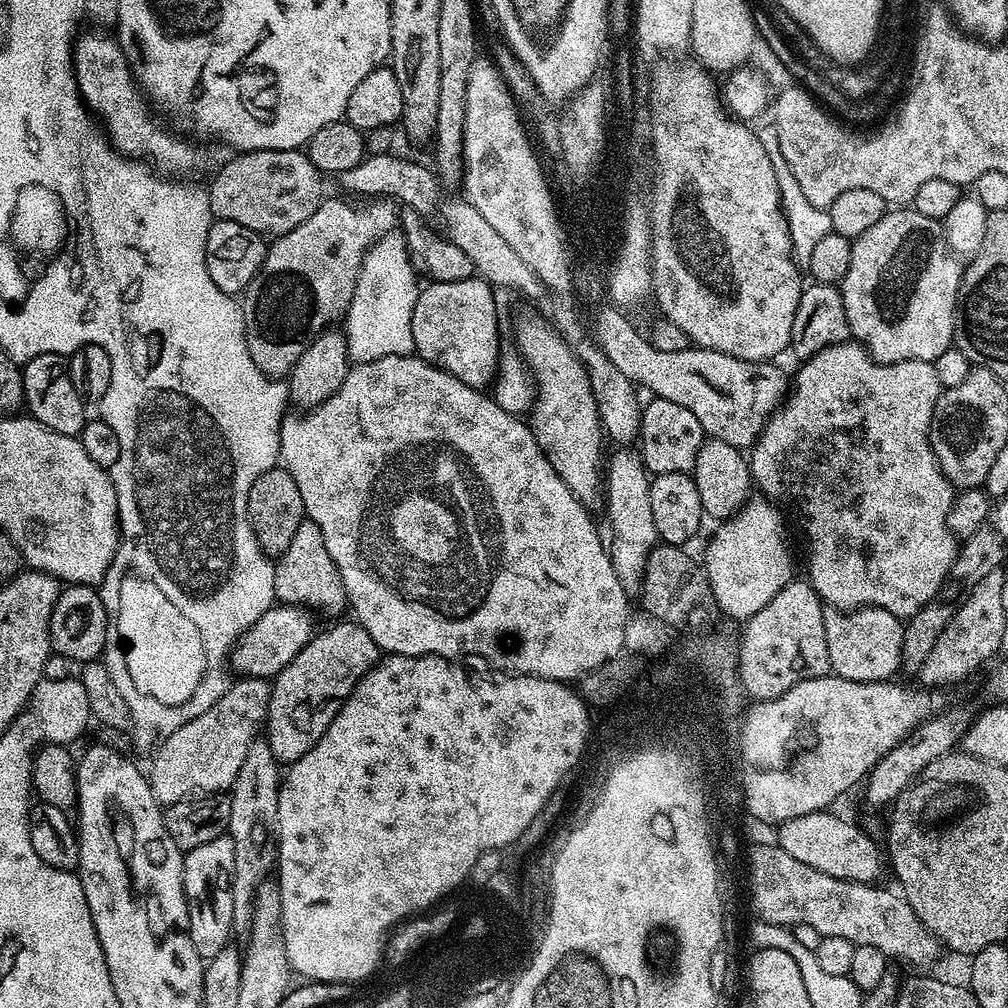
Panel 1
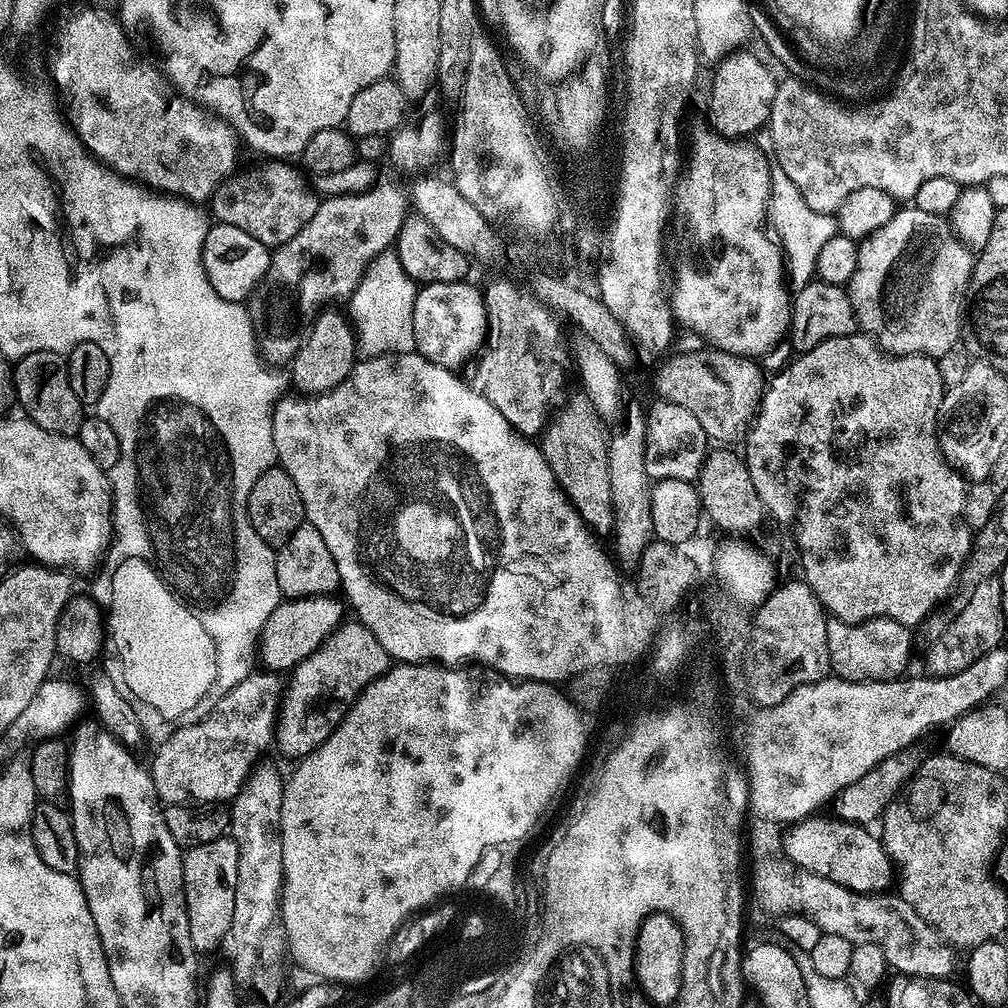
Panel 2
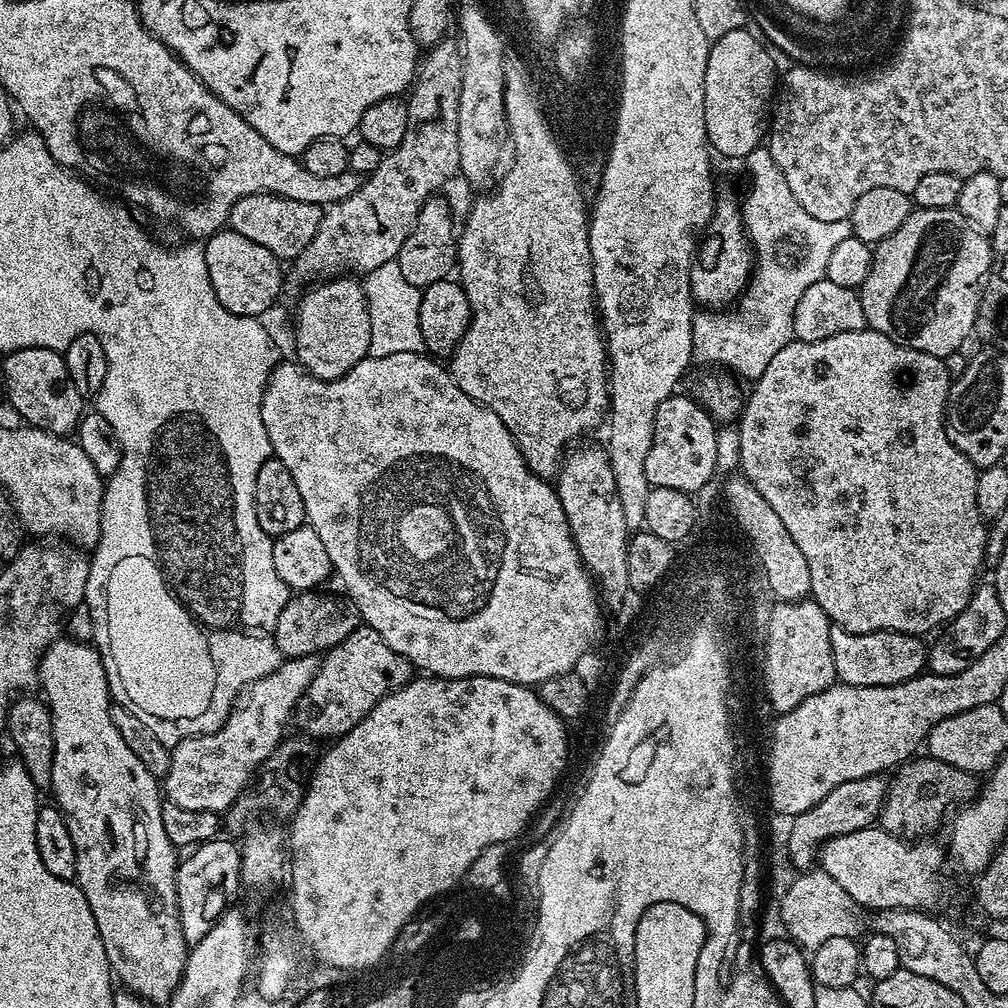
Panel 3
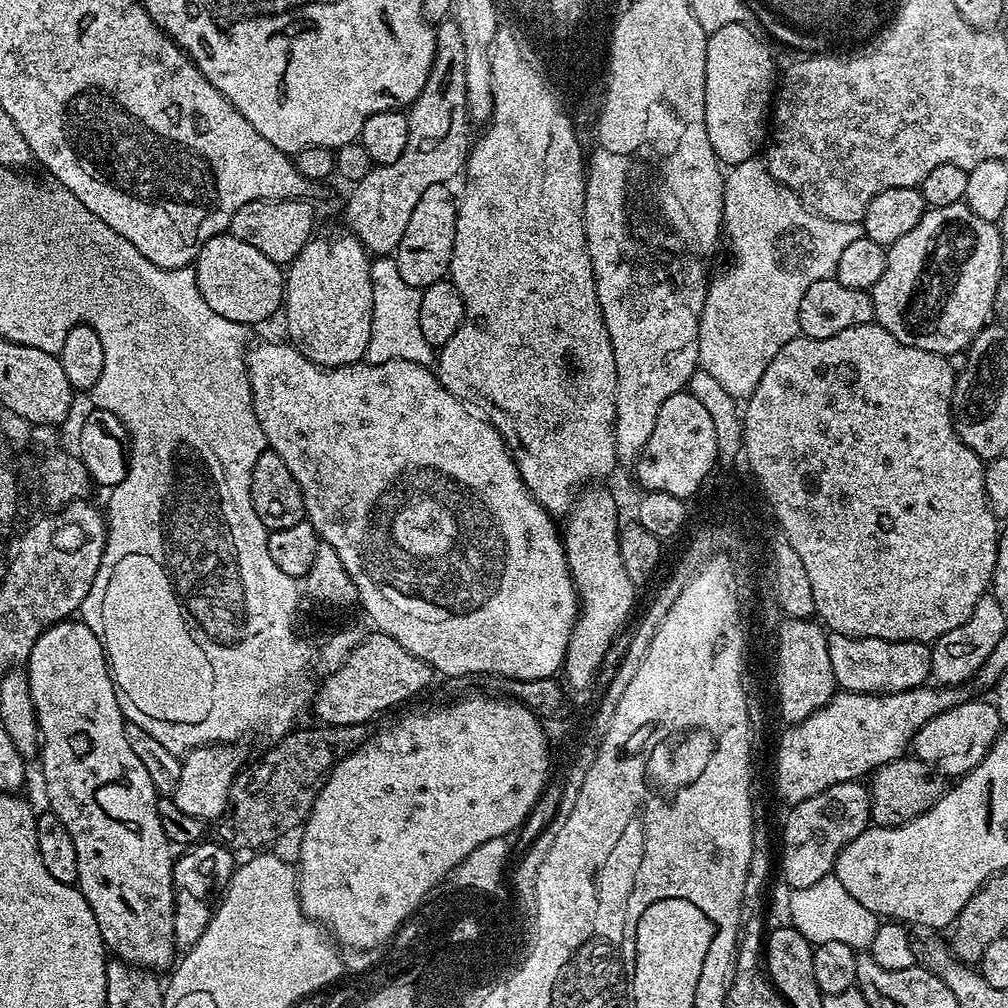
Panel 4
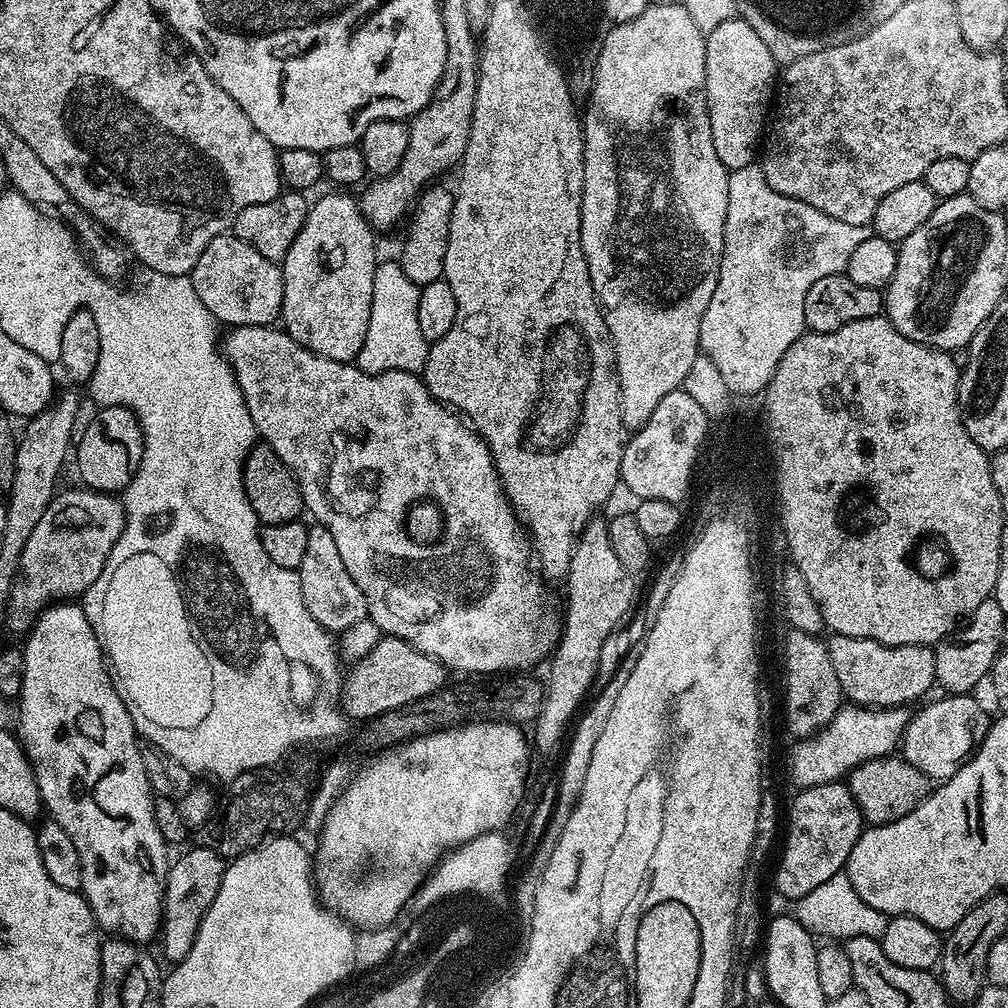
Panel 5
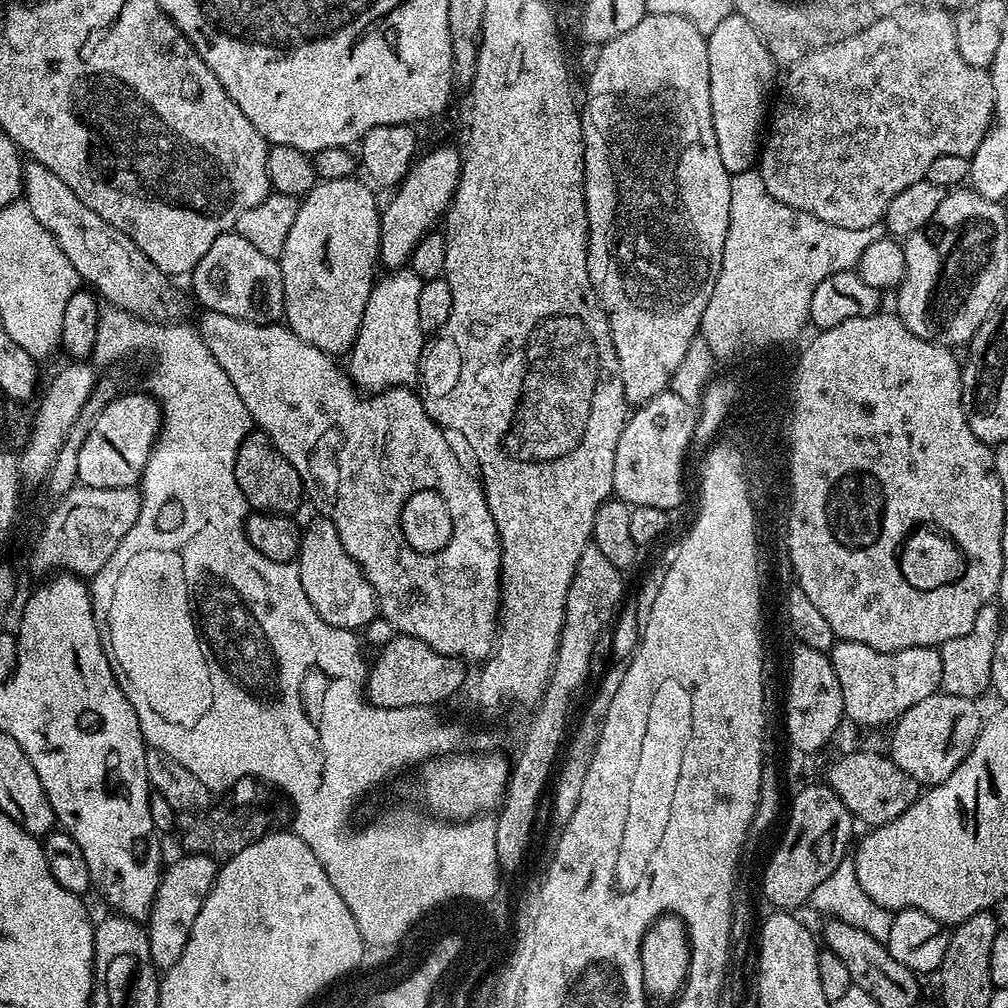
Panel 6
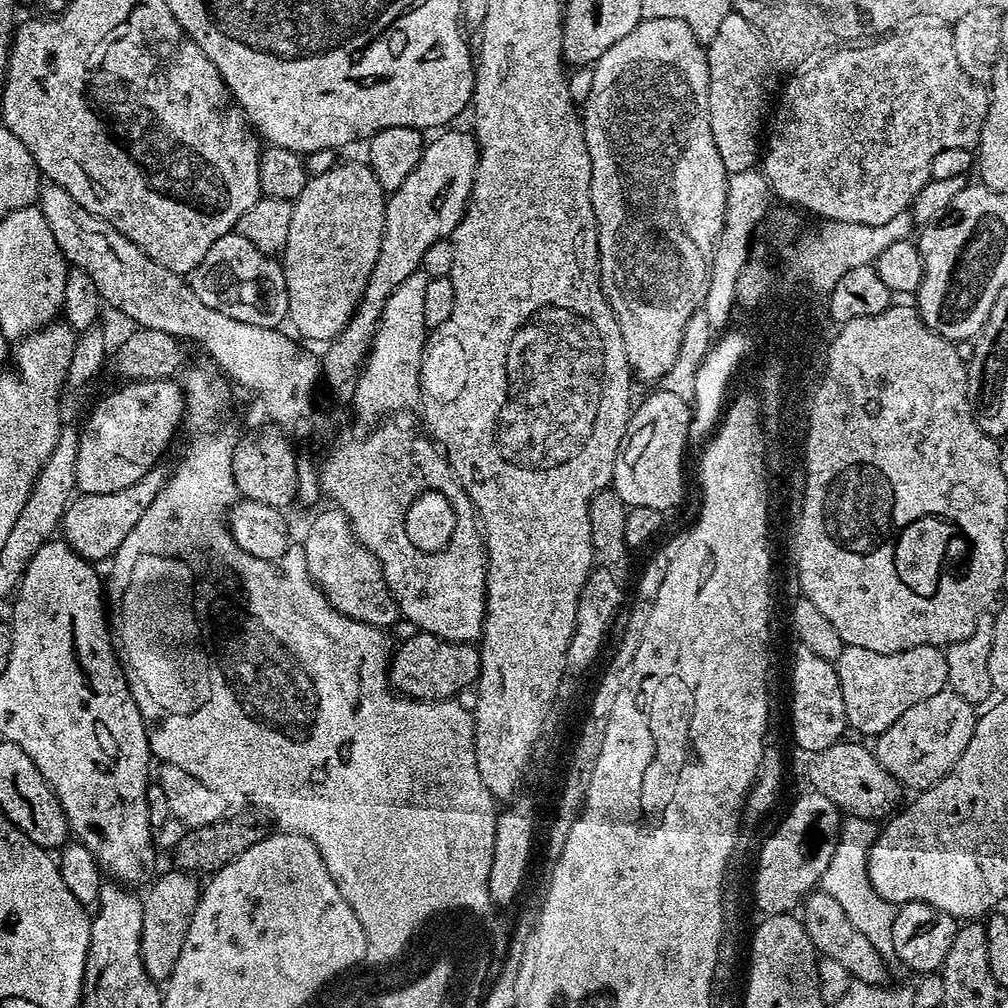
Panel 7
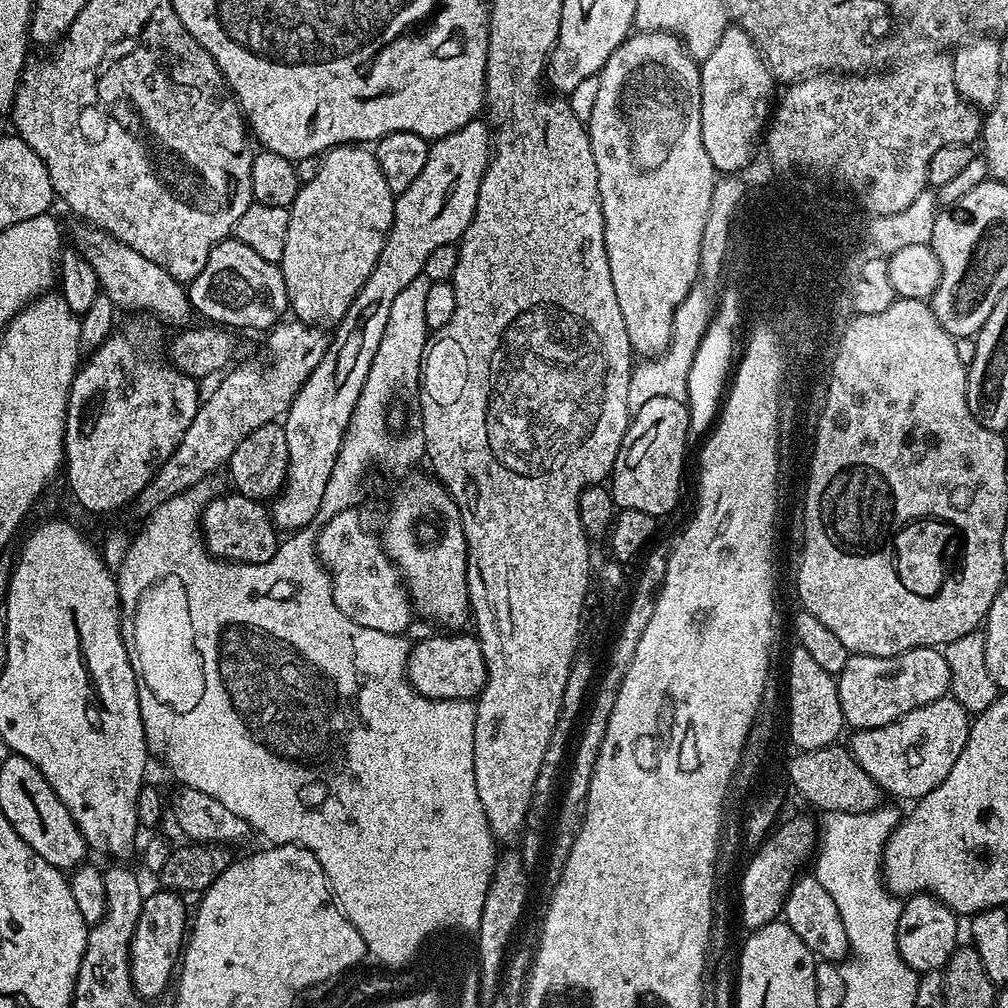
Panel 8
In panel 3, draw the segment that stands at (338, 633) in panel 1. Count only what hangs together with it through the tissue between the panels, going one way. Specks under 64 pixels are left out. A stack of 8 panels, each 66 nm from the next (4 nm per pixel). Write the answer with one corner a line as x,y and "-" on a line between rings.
361,626
349,634
340,644
323,653
320,669
314,674
310,686
296,705
294,724
309,738
346,735
380,699
394,688
401,688
413,679
414,669
410,661
402,658
378,634
378,630

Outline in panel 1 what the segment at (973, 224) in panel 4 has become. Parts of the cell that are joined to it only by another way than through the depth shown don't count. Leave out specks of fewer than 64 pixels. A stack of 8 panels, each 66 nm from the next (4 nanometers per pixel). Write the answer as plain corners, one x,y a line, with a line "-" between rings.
900,206
895,210
885,211
882,218
878,218
878,222
874,222
874,226
870,226
870,230
866,230
861,234
861,236
855,237
852,240
852,249
850,250
850,270
846,270
844,279
840,281
838,287
840,293
842,294
842,302
846,306
846,318
850,322
850,330
852,331
852,336
855,337
859,343
863,344
865,348
868,349
869,356
876,360
880,364
893,364
894,362
906,362
907,360
930,360
934,361
938,358
938,354
942,354
946,349
953,347
954,337
956,335
956,299
960,293
960,278
962,275
962,264
957,257
952,255
952,251
948,249
948,243
944,241
944,226
941,221
935,220
934,218
926,218
926,214
918,214
915,208
911,206

